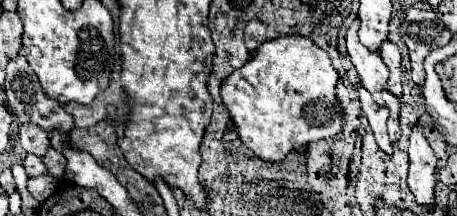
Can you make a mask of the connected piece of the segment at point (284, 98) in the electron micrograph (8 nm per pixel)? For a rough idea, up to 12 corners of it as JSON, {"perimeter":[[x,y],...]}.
{"perimeter":[[310,37],[262,43],[222,83],[242,143],[282,161],[342,131]]}

